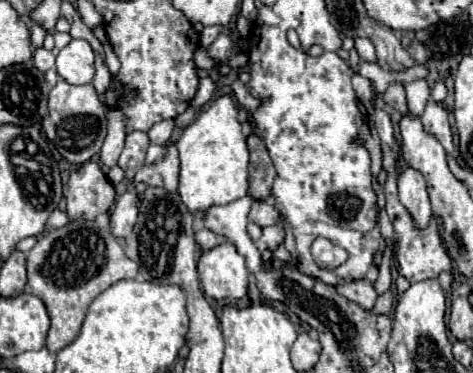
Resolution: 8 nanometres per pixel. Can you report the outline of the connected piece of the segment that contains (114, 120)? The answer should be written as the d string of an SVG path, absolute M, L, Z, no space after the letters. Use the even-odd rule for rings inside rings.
M109 109L107 111L107 119L109 119L109 133L105 137L105 143L101 147L101 163L105 167L113 167L121 155L123 143L125 143L125 115L121 113L121 109Z

